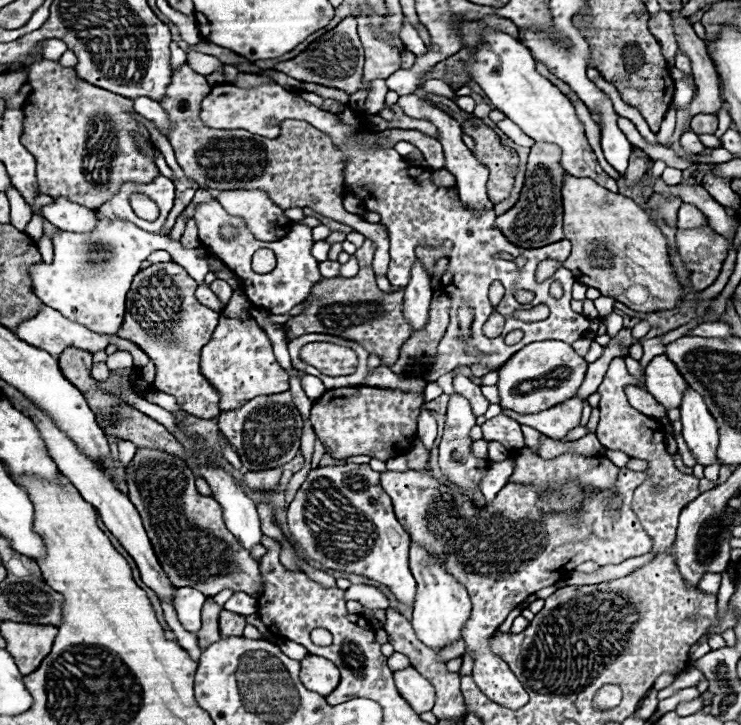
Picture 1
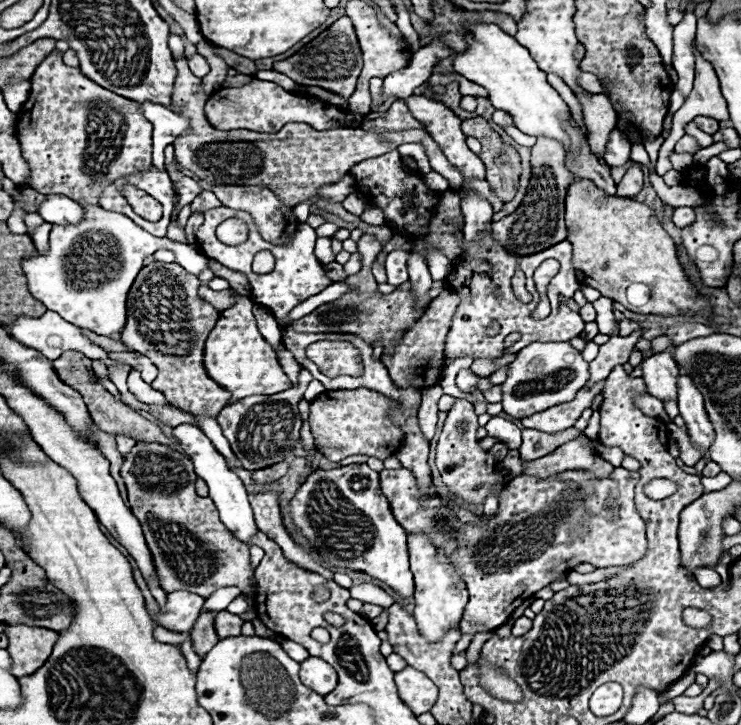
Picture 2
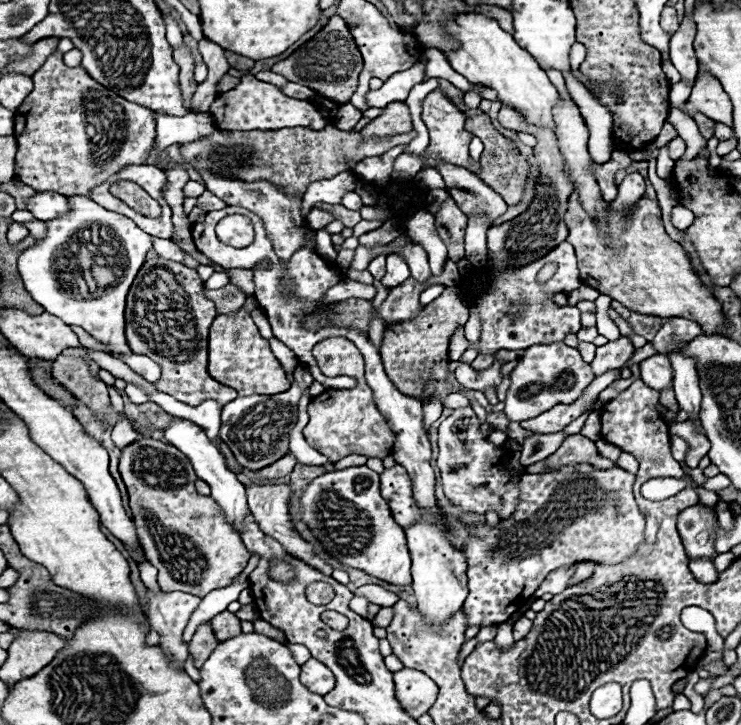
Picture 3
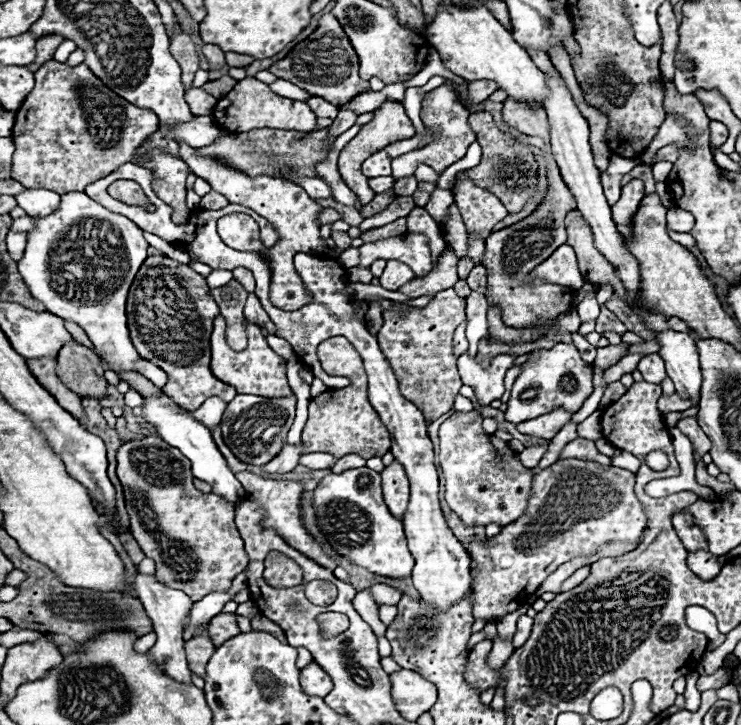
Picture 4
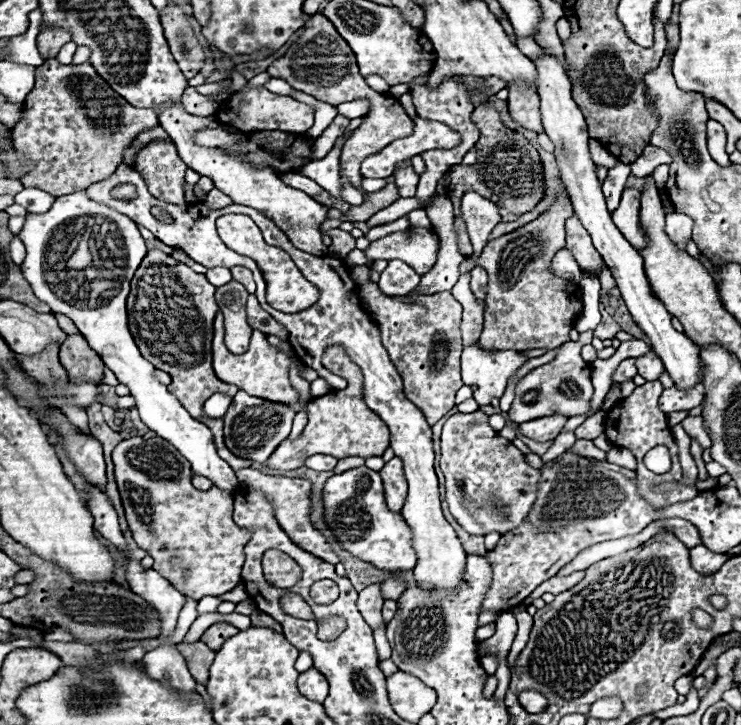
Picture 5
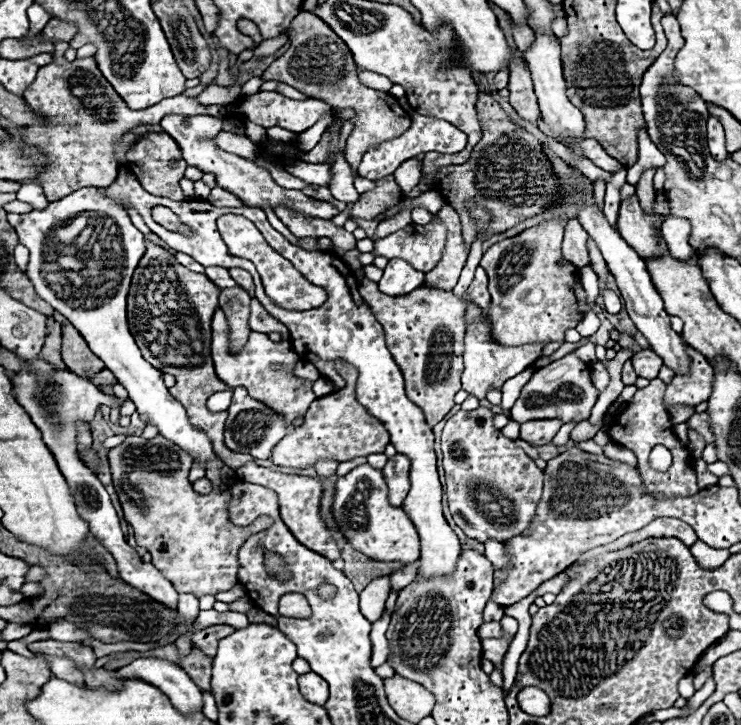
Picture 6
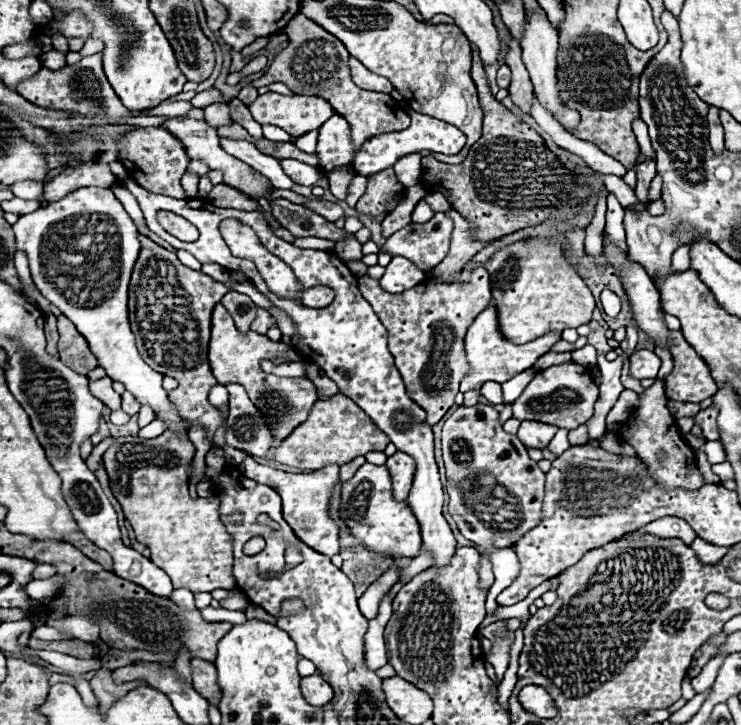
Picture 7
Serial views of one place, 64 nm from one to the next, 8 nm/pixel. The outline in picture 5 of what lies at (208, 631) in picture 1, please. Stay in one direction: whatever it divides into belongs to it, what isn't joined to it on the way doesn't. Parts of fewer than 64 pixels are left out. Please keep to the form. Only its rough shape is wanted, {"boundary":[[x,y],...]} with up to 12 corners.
{"boundary":[[202,642],[177,644],[192,678],[208,682],[214,652]]}

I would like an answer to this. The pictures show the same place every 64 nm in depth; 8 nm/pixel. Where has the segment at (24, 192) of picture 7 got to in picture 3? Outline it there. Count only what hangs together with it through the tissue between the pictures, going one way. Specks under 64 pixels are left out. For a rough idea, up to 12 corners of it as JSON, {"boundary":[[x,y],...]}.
{"boundary":[[36,192],[24,206],[38,220],[52,220],[68,212],[66,198]]}

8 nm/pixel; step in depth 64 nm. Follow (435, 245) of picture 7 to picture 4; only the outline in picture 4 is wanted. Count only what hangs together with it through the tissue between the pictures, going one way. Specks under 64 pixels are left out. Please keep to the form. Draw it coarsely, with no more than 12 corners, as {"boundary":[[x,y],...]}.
{"boundary":[[400,234],[360,248],[360,266],[400,260],[414,274],[432,270],[424,234]]}

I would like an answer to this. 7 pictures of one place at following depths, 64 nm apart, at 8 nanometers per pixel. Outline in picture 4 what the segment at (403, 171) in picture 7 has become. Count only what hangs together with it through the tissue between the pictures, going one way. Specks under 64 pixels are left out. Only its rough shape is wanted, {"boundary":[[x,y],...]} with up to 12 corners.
{"boundary":[[404,176],[394,182],[396,196],[412,196],[416,176]]}

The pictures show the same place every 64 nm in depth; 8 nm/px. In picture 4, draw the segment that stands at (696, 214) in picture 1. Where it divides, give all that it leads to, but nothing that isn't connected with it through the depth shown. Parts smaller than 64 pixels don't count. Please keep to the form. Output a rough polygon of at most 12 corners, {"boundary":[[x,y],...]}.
{"boundary":[[680,208],[668,210],[668,230],[690,232],[694,216]]}

